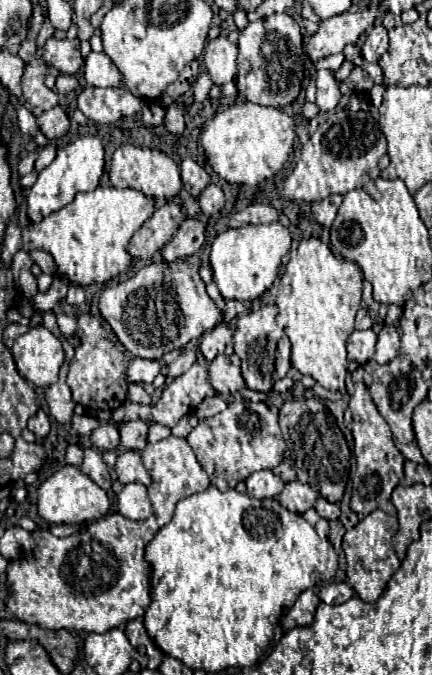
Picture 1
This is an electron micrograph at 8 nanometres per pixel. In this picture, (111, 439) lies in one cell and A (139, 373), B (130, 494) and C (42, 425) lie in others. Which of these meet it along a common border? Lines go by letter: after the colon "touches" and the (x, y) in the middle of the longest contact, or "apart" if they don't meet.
A: apart
B: apart
C: apart

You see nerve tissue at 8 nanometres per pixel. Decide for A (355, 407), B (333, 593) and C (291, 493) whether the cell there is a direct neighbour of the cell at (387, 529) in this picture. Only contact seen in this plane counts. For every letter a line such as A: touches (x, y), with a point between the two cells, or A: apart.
A: touches (374, 510)
B: touches (351, 586)
C: apart

